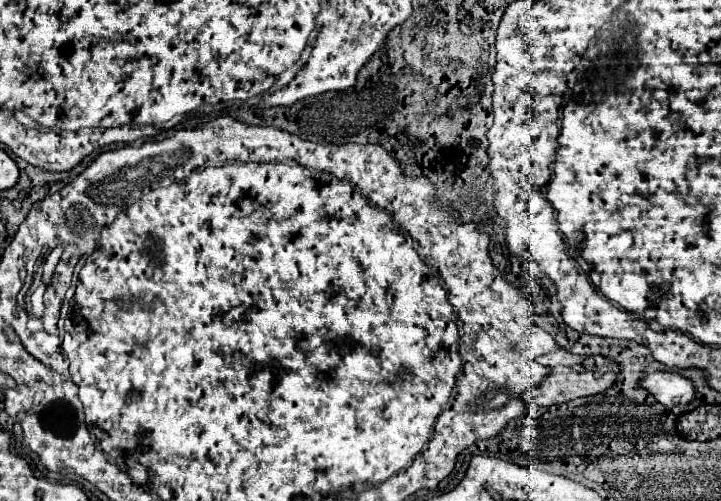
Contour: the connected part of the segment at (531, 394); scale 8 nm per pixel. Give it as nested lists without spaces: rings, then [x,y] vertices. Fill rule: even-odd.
[[[563,349],[541,355],[541,357],[537,357],[537,361],[539,361],[539,365],[547,365],[551,369],[551,373],[547,379],[543,379],[539,385],[535,385],[535,389],[529,389],[523,393],[525,405],[533,405],[533,407],[549,407],[549,405],[567,403],[577,397],[603,393],[605,389],[609,389],[615,383],[615,377],[619,373],[619,365],[603,359],[601,355],[583,357],[583,355],[567,353]]]

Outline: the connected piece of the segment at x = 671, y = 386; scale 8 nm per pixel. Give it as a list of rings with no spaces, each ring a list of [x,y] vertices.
[[[669,371],[647,373],[641,379],[641,387],[647,389],[647,393],[651,393],[661,405],[687,405],[695,395],[689,379]]]

